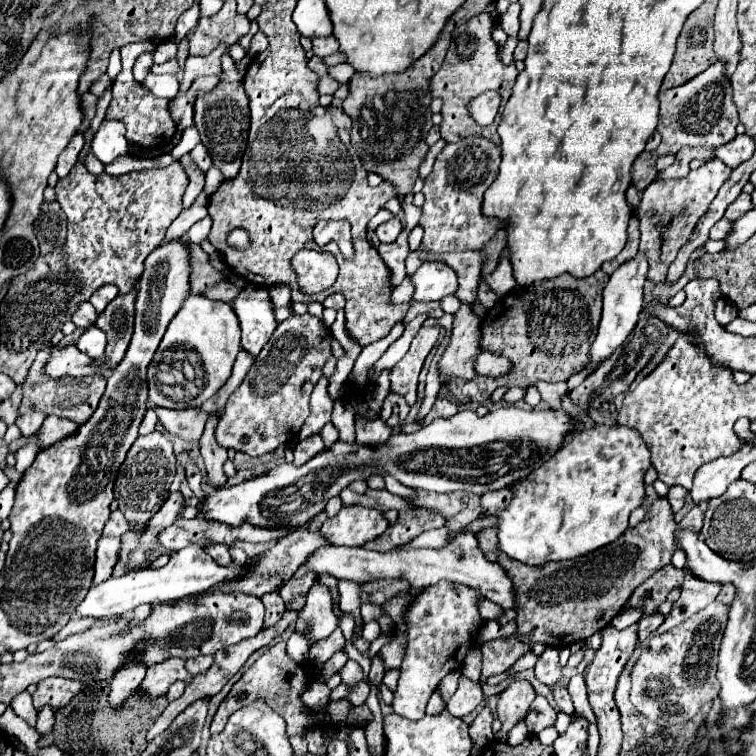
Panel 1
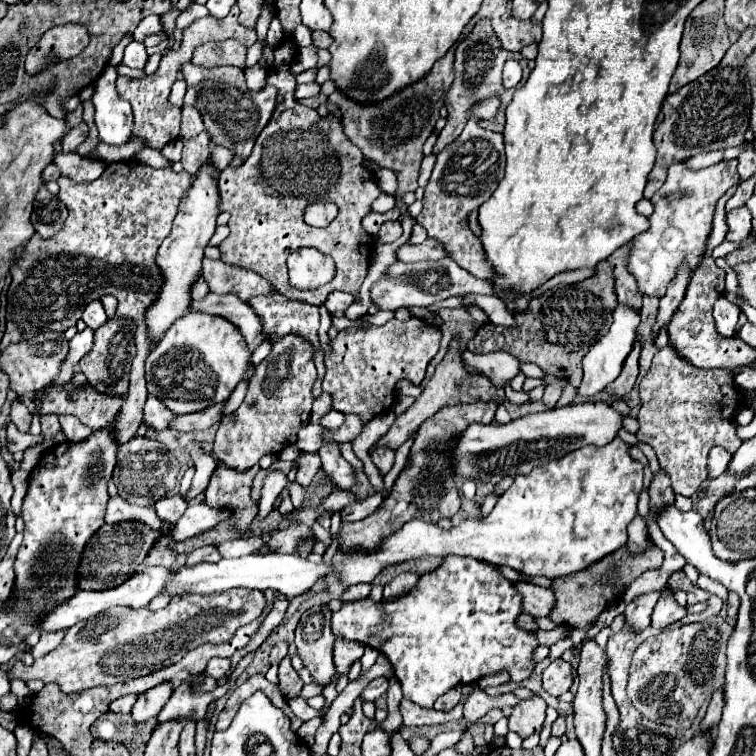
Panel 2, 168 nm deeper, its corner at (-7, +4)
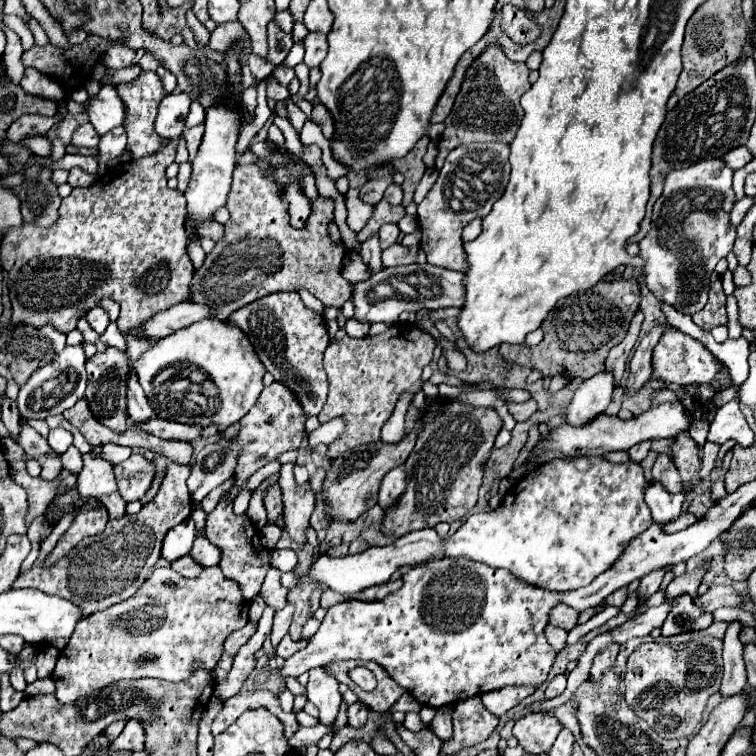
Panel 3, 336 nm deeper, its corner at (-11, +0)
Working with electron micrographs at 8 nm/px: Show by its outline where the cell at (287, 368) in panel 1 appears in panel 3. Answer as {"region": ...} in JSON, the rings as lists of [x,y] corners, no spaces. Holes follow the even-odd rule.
{"region":[[[274,381],[270,387],[264,387],[264,391],[260,393],[256,405],[240,419],[240,431],[238,435],[232,439],[234,443],[240,445],[240,455],[238,455],[238,463],[236,463],[236,473],[234,473],[234,487],[238,487],[238,495],[234,499],[234,511],[236,513],[244,513],[248,509],[248,501],[250,501],[250,491],[242,489],[244,483],[266,463],[274,461],[278,455],[290,451],[290,449],[298,449],[304,437],[304,423],[306,423],[306,413],[296,397],[296,393],[280,383]]]}

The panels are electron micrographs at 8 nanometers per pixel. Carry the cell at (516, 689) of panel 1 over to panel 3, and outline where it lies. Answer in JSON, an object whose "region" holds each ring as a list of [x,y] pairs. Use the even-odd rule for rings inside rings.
{"region":[[[528,713],[514,723],[514,737],[520,741],[520,745],[526,749],[526,753],[540,755],[542,751],[550,751],[550,747],[552,747],[556,735],[560,733],[560,729],[562,729],[562,725],[556,717],[546,715],[546,713]]]}

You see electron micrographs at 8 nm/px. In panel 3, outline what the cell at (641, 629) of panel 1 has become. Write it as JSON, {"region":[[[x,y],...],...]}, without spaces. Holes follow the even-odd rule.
{"region":[[[688,593],[672,599],[672,609],[662,625],[662,637],[670,637],[676,633],[692,631],[692,629],[706,629],[712,623],[712,615],[700,611]]]}

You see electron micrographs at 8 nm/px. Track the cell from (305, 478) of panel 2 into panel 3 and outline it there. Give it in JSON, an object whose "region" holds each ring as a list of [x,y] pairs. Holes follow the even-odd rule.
{"region":[[[293,463],[283,464],[278,478],[284,503],[284,515],[282,515],[282,517],[284,517],[284,523],[286,523],[286,531],[288,531],[288,535],[290,535],[294,541],[298,541],[298,543],[306,543],[304,529],[308,527],[308,523],[310,523],[310,515],[312,515],[312,511],[314,511],[314,493],[312,493],[312,489],[310,489],[310,483],[306,483],[306,485],[296,488],[293,473],[287,473],[287,464]]]}

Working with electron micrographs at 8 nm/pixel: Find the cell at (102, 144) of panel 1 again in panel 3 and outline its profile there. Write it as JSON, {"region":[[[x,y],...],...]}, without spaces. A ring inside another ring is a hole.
{"region":[[[102,85],[100,93],[90,98],[86,89],[80,88],[72,92],[71,99],[82,105],[88,104],[90,123],[98,131],[98,135],[106,135],[116,127],[124,127],[126,123],[126,105],[120,99],[116,85]]]}

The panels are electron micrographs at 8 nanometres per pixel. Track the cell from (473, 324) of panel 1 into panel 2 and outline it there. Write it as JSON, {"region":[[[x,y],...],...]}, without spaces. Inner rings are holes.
{"region":[[[454,339],[450,343],[450,353],[446,355],[446,359],[438,365],[434,377],[426,383],[422,395],[416,399],[416,403],[412,407],[408,407],[400,417],[396,417],[394,425],[388,429],[388,433],[384,437],[380,437],[378,447],[388,447],[392,451],[396,451],[406,439],[412,437],[412,433],[416,433],[420,429],[420,425],[430,419],[432,415],[436,415],[436,411],[440,411],[442,407],[448,405],[460,405],[460,403],[476,403],[476,401],[496,401],[496,403],[504,403],[504,391],[496,389],[488,377],[484,375],[470,375],[464,369],[462,357],[460,357],[460,349],[458,349],[458,339]]]}

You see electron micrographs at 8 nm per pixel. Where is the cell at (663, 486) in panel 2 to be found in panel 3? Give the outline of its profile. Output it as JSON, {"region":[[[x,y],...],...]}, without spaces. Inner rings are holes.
{"region":[[[660,453],[660,455],[656,457],[652,475],[654,475],[654,479],[656,479],[658,483],[664,485],[666,491],[682,493],[682,481],[680,481],[680,475],[678,475],[678,469],[676,469],[676,465],[672,463],[672,459],[670,459],[666,453]]]}

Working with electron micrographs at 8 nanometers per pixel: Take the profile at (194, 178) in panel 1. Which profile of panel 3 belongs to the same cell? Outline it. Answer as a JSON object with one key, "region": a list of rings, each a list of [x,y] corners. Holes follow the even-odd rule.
{"region":[[[200,125],[200,127],[192,127],[192,129],[184,129],[184,133],[182,133],[182,137],[186,137],[186,143],[188,143],[188,153],[190,153],[190,157],[188,157],[188,161],[192,163],[192,159],[196,157],[196,153],[198,153],[198,147],[200,147],[200,143],[202,143],[202,135],[204,135],[204,127]]]}

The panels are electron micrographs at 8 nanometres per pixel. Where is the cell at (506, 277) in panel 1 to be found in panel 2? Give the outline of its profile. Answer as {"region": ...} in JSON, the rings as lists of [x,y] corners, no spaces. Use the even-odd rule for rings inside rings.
{"region":[[[468,121],[462,135],[438,153],[436,167],[424,189],[422,213],[416,217],[416,223],[426,229],[428,237],[442,243],[450,253],[450,259],[454,259],[462,269],[478,279],[488,279],[492,269],[484,259],[478,237],[468,227],[468,213],[478,209],[494,193],[500,179],[504,177],[504,165],[506,157],[502,133],[482,129],[478,123]]]}

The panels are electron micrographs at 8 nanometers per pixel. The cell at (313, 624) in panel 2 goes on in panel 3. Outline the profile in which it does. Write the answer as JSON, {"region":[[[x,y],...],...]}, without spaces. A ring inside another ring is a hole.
{"region":[[[324,667],[310,669],[310,681],[306,685],[308,689],[308,701],[314,703],[320,709],[320,723],[332,725],[342,701],[342,693],[338,691],[338,681],[332,675],[332,671]]]}

